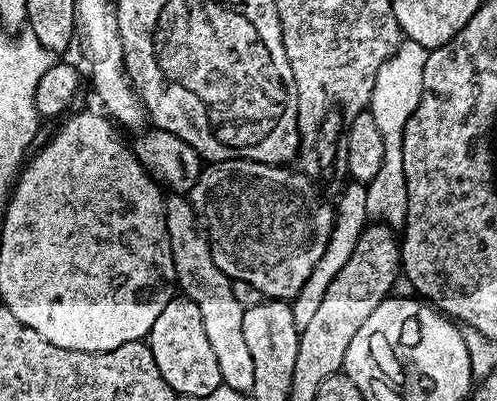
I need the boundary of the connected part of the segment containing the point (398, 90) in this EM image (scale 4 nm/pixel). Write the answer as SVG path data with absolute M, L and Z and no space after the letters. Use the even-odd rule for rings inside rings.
M402 39L395 54L391 54L391 58L379 66L373 97L369 100L368 110L373 113L383 138L383 162L365 190L367 214L370 221L387 224L394 230L404 229L407 214L407 182L403 178L403 130L415 106L419 106L419 98L423 94L423 66L427 66L429 54L430 49L419 46L419 42Z

